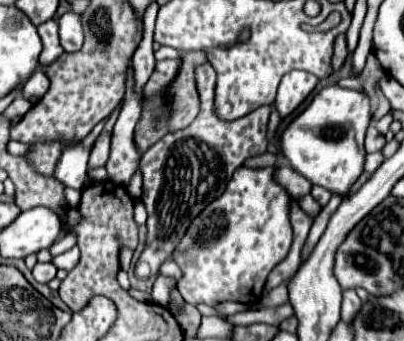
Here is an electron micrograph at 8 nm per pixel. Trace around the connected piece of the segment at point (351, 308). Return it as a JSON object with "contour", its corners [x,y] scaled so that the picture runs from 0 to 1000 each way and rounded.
{"contour":[[[876,848],[847,853],[847,941],[856,941],[856,947],[866,953],[871,935],[876,935],[876,924],[886,918],[891,894],[896,894],[896,883],[891,883],[891,871],[881,865]]]}

